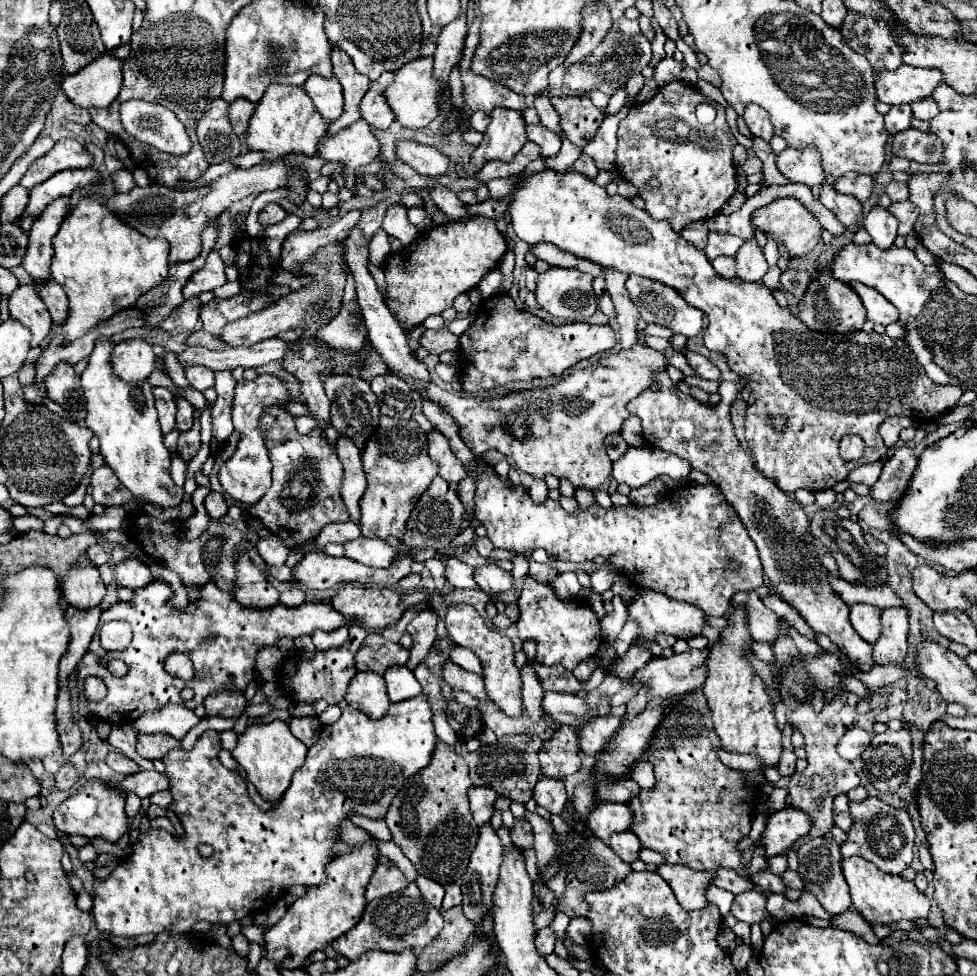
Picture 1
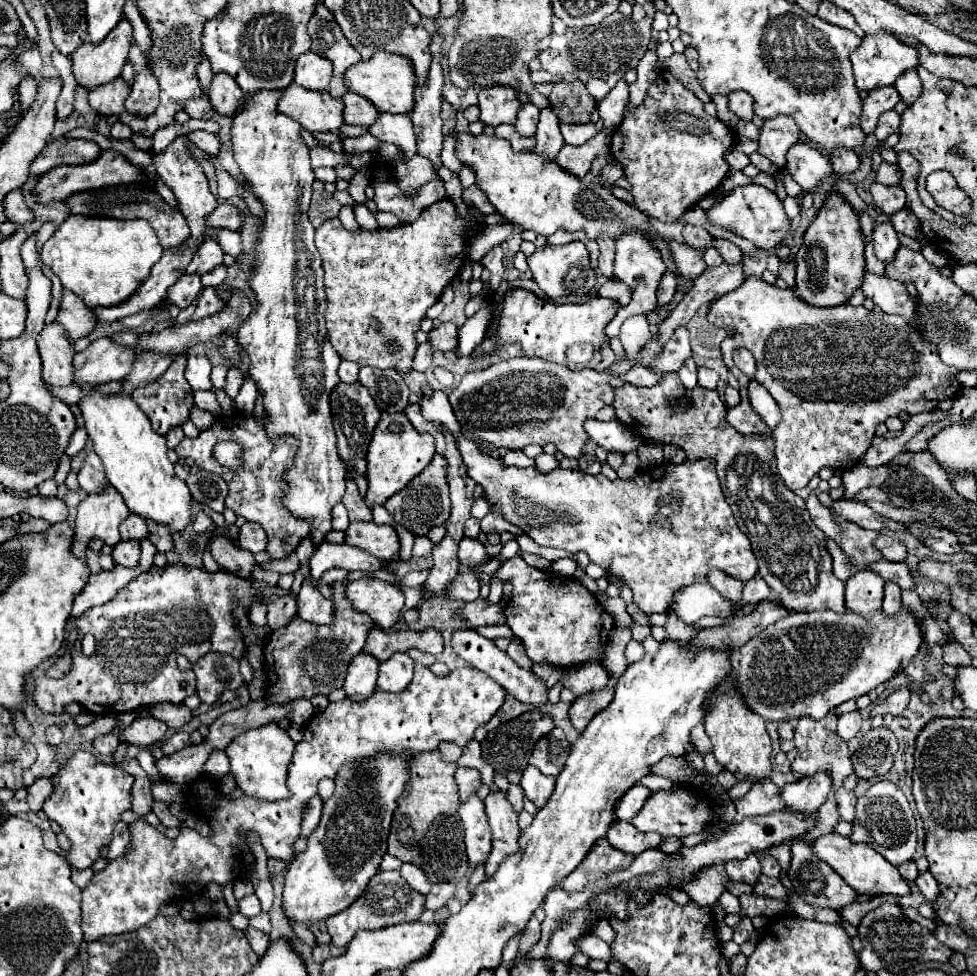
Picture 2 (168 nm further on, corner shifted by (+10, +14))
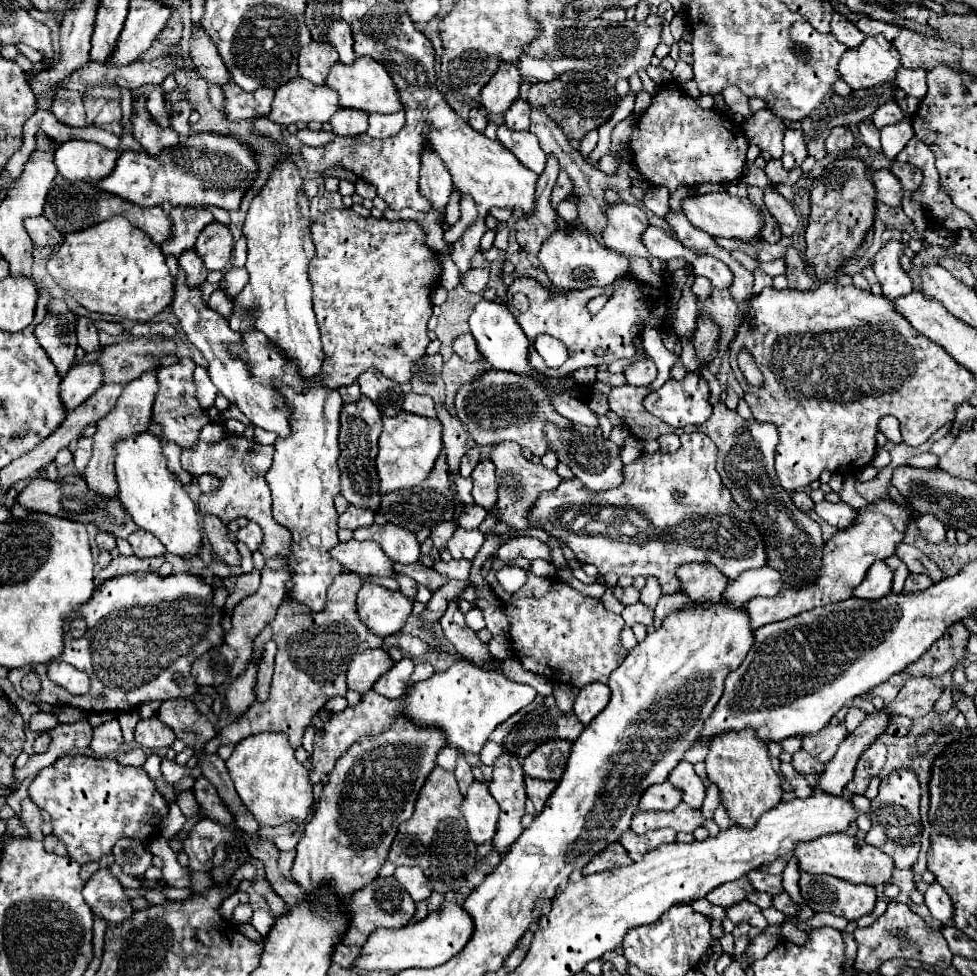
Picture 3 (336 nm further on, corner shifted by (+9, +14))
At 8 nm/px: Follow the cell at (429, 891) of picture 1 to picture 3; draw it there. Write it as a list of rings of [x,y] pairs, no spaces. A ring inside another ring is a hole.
[[[399,866],[395,870],[395,878],[399,880],[399,884],[411,894],[411,898],[415,902],[429,898],[431,894],[431,884],[425,878],[425,874],[421,870],[417,870],[417,866]]]

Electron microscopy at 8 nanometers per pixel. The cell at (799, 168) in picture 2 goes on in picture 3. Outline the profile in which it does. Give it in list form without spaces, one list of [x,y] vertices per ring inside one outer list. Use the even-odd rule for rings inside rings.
[[[787,128],[783,146],[785,146],[785,152],[783,152],[781,160],[783,160],[783,166],[787,170],[799,168],[809,158],[809,152],[807,152],[807,146],[805,146],[805,138],[803,138],[801,130]]]

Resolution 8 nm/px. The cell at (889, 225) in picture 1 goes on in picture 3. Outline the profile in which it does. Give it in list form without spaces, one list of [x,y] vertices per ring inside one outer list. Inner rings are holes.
[[[889,240],[873,258],[873,270],[887,298],[897,298],[913,290],[909,274],[901,268],[901,256],[903,256],[903,242]]]

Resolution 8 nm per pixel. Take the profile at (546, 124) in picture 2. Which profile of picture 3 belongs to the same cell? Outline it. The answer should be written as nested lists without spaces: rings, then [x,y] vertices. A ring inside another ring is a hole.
[[[553,154],[547,156],[545,170],[539,176],[537,182],[537,206],[533,216],[523,216],[517,220],[517,242],[523,250],[537,254],[539,248],[547,242],[547,238],[553,236],[553,232],[559,230],[557,224],[557,210],[551,208],[549,196],[553,190],[553,184],[559,174],[559,162],[553,158]]]

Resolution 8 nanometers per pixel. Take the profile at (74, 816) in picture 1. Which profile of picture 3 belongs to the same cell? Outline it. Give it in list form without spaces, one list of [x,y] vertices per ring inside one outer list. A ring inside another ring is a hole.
[[[83,754],[57,758],[51,766],[39,770],[29,786],[29,796],[51,814],[53,834],[63,840],[69,856],[79,864],[95,862],[103,854],[109,854],[113,844],[123,836],[141,842],[153,840],[169,810],[143,768]]]

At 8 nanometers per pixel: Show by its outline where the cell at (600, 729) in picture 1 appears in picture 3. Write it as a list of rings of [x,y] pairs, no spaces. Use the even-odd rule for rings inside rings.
[[[589,684],[579,690],[573,706],[573,714],[581,720],[583,726],[587,726],[607,704],[609,704],[611,692],[607,684]]]

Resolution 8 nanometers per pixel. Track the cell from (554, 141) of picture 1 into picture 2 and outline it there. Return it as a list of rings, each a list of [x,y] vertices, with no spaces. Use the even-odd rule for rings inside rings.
[[[532,102],[524,104],[524,106],[520,108],[518,118],[516,118],[516,124],[514,124],[516,132],[522,134],[522,136],[534,136],[534,134],[536,134],[538,116],[540,116],[540,110],[538,110]]]

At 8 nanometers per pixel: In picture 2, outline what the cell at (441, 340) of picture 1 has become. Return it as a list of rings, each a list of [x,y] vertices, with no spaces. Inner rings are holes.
[[[442,322],[430,330],[430,344],[434,350],[458,352],[458,326],[452,322]]]

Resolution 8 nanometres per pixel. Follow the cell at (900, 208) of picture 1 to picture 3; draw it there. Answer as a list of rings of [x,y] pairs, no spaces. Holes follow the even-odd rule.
[[[875,170],[871,182],[877,190],[877,200],[879,202],[883,202],[889,208],[899,208],[901,206],[901,200],[903,200],[901,182],[897,182],[897,178],[893,178],[893,174],[889,174],[889,170]]]

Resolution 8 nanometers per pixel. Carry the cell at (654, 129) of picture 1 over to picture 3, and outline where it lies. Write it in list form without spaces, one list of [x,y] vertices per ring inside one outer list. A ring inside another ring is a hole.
[[[671,82],[659,86],[651,106],[637,118],[629,148],[633,166],[641,176],[653,186],[667,186],[669,194],[673,194],[679,186],[741,178],[749,142],[729,116],[717,110],[703,110],[695,98]]]

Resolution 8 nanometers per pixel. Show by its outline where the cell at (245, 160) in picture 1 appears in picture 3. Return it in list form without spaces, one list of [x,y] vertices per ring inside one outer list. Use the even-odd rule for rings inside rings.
[[[177,106],[177,110],[175,110],[175,114],[171,116],[171,128],[173,130],[177,130],[181,136],[187,136],[189,134],[189,112],[191,110],[187,110],[187,112],[181,112],[181,108]],[[183,116],[183,118],[181,118]]]

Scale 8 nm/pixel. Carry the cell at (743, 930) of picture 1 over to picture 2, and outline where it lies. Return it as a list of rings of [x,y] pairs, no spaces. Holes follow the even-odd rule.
[[[724,892],[724,894],[720,896],[720,902],[718,902],[718,904],[724,906],[726,912],[740,912],[740,902],[738,902],[738,898],[736,898],[734,894],[730,894],[730,892]]]

